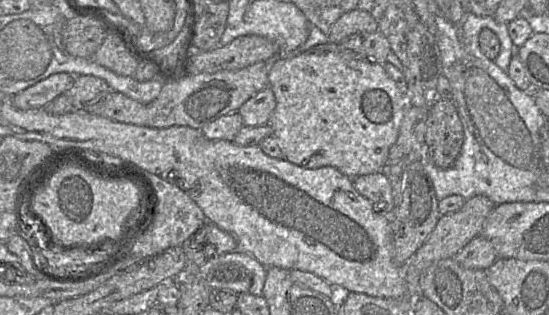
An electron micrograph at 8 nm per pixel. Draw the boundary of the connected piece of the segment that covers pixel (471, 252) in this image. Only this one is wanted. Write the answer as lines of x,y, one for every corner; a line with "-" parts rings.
478,235
463,247
454,259
463,267
487,270
498,256
493,244
482,235

